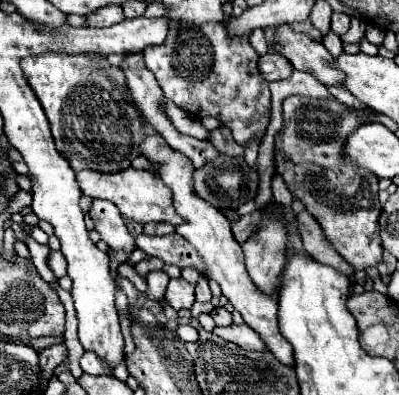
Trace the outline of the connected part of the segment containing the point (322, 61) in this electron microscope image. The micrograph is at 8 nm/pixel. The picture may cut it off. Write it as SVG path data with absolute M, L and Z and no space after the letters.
M285 24L281 26L281 30L283 32L277 42L285 42L283 56L293 64L295 70L313 74L325 86L343 88L345 74L333 66L335 58L327 52L321 42L305 38L305 34L293 34L293 30L285 30Z

